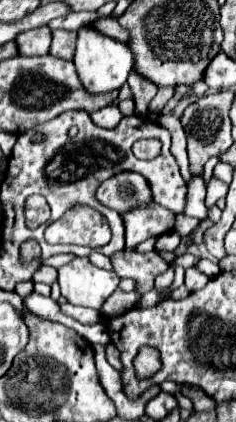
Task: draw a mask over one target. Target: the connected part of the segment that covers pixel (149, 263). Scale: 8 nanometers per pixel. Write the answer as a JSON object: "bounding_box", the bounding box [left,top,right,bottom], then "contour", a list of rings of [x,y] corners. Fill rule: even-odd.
{"bounding_box":[111,250,169,296],"contour":[[[153,250],[153,252],[117,252],[111,256],[113,270],[119,278],[135,280],[135,292],[142,296],[153,290],[153,280],[163,274],[169,264]]]}

